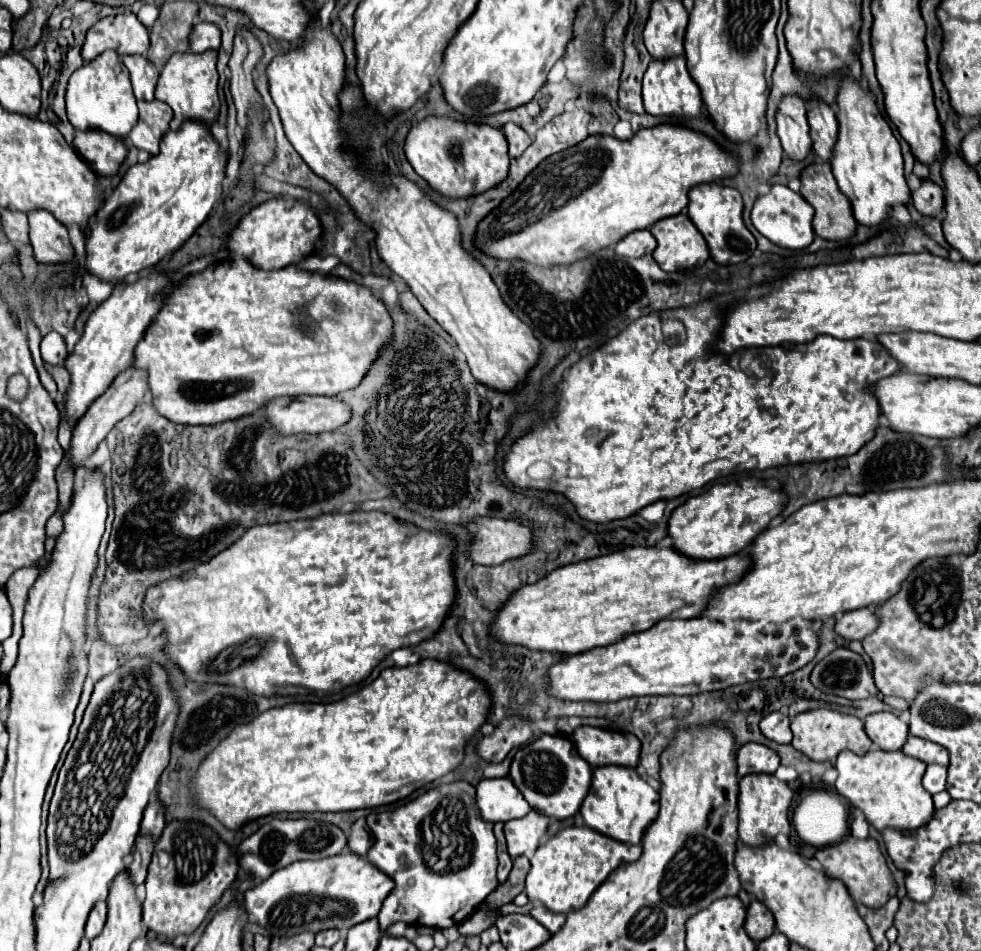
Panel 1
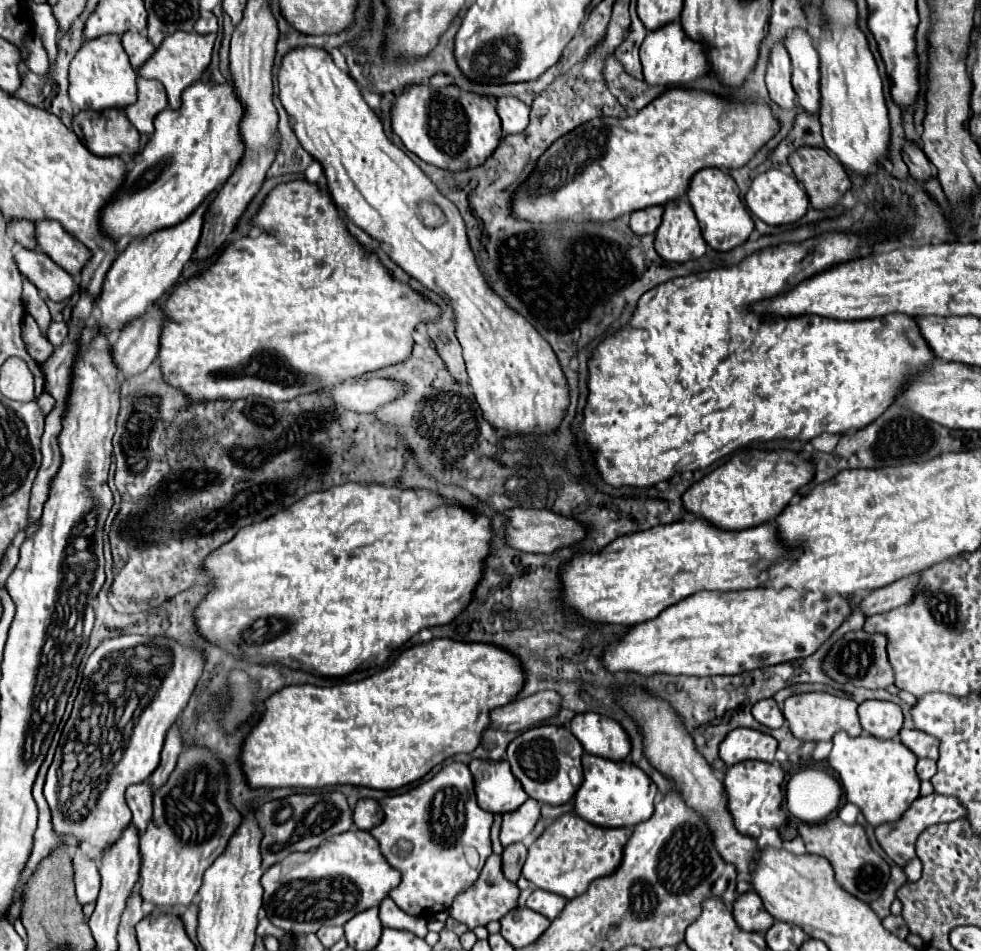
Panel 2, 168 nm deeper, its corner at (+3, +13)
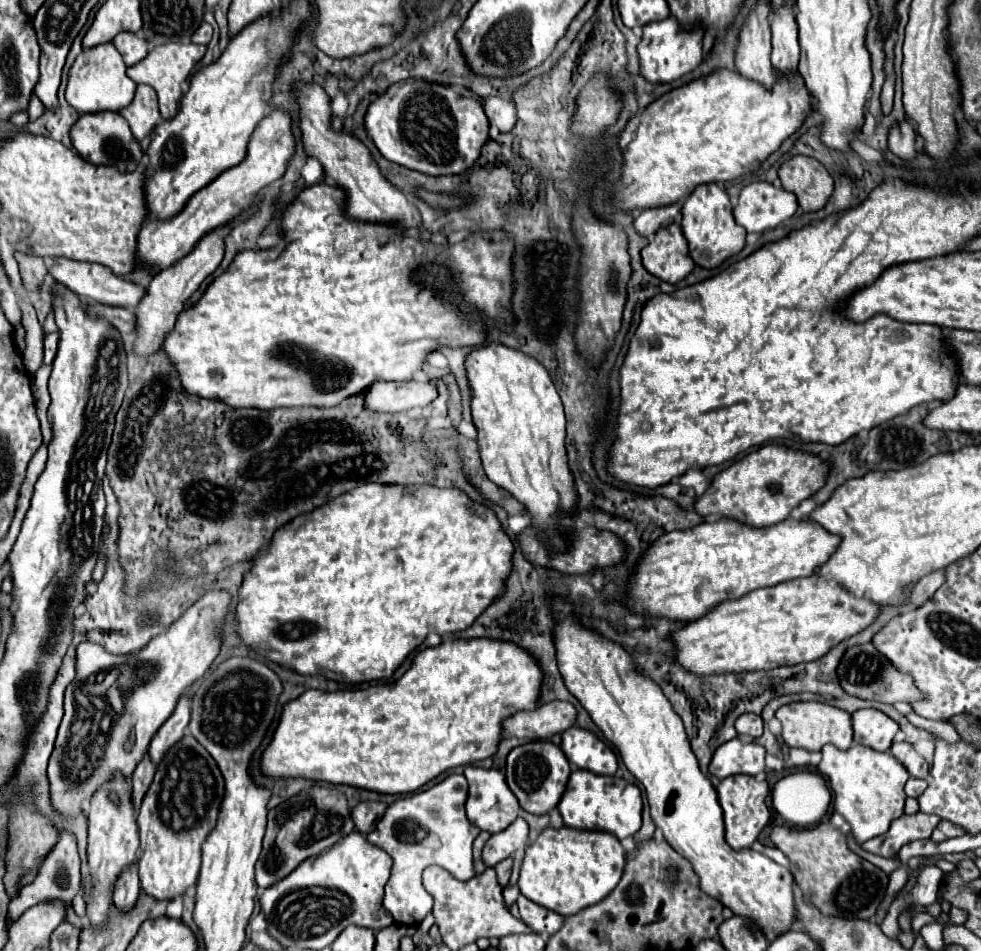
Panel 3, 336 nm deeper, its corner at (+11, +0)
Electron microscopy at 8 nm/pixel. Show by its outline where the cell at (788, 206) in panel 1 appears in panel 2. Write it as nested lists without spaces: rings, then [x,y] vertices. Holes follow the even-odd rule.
[[[777,169],[765,171],[765,173],[761,173],[761,175],[757,175],[753,179],[753,183],[751,183],[751,187],[749,187],[747,195],[745,195],[745,203],[767,225],[787,225],[787,223],[795,223],[809,209],[807,193],[805,193],[805,189],[801,189],[799,181],[795,177],[783,173],[783,171],[777,171]]]

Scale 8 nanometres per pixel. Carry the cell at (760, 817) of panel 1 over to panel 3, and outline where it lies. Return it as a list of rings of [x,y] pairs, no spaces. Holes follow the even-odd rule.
[[[729,776],[721,780],[717,786],[719,794],[719,804],[723,808],[723,818],[725,818],[725,840],[731,848],[735,850],[745,850],[751,848],[751,844],[757,840],[759,832],[769,824],[771,820],[771,810],[767,806],[767,796],[769,796],[769,784],[762,777]]]

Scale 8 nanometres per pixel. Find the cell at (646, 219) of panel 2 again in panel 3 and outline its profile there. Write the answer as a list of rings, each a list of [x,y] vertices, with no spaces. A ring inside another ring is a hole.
[[[681,202],[661,206],[661,208],[647,208],[647,210],[641,210],[641,214],[637,216],[635,228],[641,236],[653,238],[659,226],[667,226],[669,222],[675,222],[679,214],[681,214]]]

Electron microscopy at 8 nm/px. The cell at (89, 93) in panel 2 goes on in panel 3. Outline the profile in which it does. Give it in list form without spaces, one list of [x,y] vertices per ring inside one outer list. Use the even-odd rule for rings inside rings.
[[[111,42],[83,50],[69,70],[69,82],[67,82],[67,90],[65,90],[67,102],[79,114],[103,112],[103,110],[115,110],[117,112],[117,110],[125,108],[133,100],[135,86],[137,86],[125,74],[125,70],[127,70],[127,66]]]

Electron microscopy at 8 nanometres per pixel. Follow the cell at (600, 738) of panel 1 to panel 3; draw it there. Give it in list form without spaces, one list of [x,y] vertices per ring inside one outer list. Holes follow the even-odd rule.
[[[577,726],[565,730],[561,750],[565,752],[567,760],[577,768],[601,776],[613,776],[617,772],[615,752],[589,730]]]

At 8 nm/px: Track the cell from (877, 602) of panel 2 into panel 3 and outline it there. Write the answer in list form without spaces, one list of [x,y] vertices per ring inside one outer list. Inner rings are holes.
[[[935,570],[927,576],[923,576],[911,590],[911,606],[921,606],[923,604],[923,596],[925,600],[929,600],[929,596],[933,596],[933,592],[943,586],[945,582],[945,570]]]

